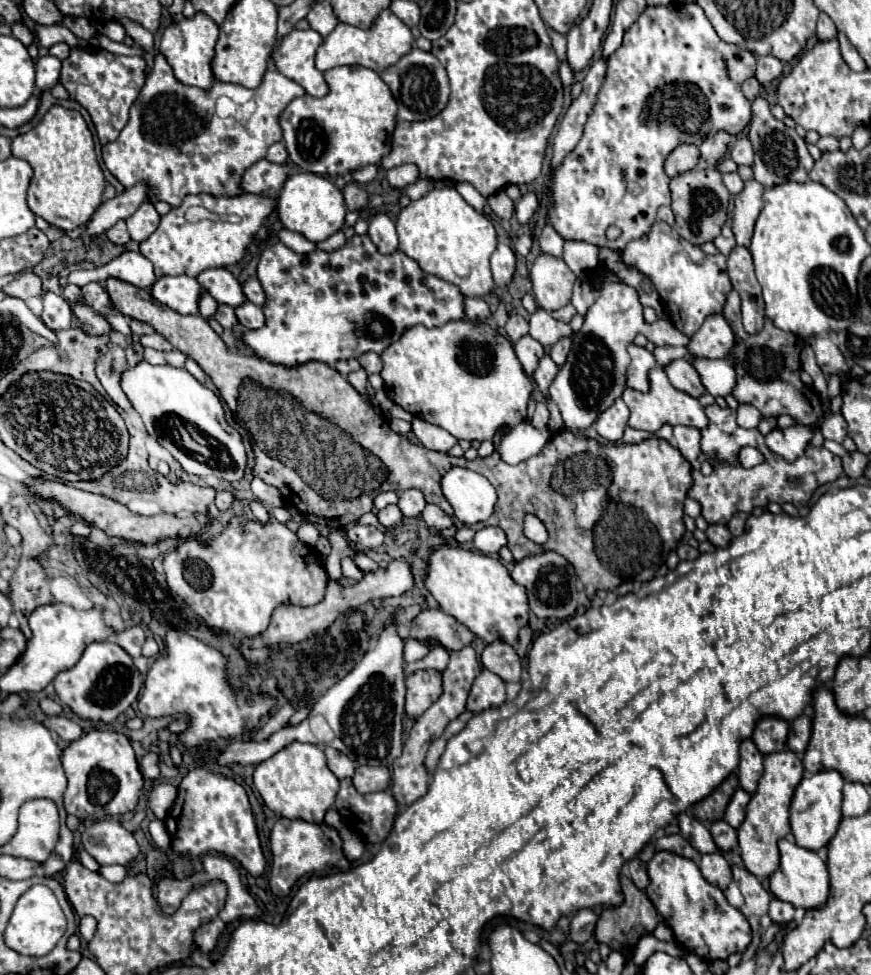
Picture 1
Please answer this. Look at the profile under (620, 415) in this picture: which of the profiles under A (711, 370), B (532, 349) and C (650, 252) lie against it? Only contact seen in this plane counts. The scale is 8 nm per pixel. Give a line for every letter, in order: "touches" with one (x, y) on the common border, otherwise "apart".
A: apart
B: apart
C: apart

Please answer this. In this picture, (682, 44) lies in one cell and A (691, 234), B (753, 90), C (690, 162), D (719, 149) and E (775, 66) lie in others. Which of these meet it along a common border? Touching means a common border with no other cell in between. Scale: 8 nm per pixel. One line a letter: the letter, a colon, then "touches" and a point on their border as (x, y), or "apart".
A: touches (670, 193)
B: touches (742, 90)
C: touches (671, 151)
D: touches (714, 133)
E: touches (755, 66)

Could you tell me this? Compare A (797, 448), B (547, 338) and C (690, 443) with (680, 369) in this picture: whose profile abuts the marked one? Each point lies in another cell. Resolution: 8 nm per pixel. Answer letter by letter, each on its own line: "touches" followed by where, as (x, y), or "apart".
A: apart
B: apart
C: apart

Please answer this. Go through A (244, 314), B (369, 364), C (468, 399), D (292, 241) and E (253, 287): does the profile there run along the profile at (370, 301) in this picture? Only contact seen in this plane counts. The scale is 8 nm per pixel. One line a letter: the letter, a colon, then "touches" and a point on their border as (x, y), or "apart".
A: touches (264, 322)
B: touches (368, 351)
C: touches (422, 325)
D: touches (295, 251)
E: touches (263, 290)

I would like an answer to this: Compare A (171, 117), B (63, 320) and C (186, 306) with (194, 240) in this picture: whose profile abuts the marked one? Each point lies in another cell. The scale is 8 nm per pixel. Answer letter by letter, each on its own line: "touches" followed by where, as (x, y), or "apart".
A: touches (206, 193)
B: apart
C: touches (177, 275)

